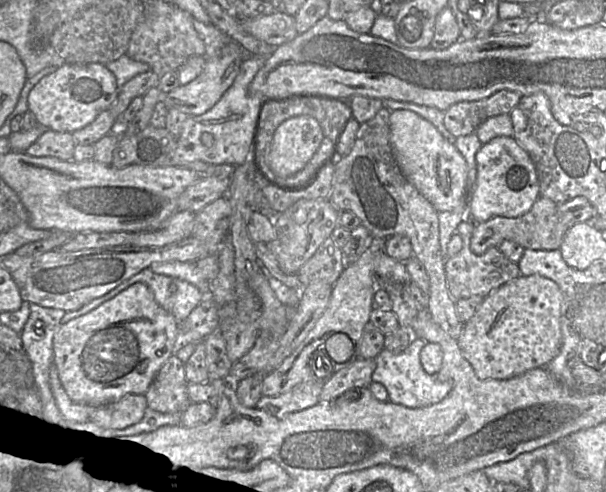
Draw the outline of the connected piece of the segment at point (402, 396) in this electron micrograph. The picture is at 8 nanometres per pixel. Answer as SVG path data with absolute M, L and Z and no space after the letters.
M414 338L404 352L396 354L384 349L377 357L377 369L374 381L381 382L387 388L390 402L409 407L422 407L437 403L449 395L453 389L452 380L439 381L438 373L428 374L421 363L421 351L428 344L426 340Z

